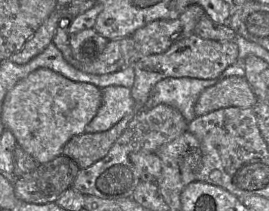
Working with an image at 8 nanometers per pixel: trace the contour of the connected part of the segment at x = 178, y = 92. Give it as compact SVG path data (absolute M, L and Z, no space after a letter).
M241 62L227 67L214 79L165 78L153 87L143 108L167 104L179 110L186 122L190 123L196 117L194 107L200 94L230 76L245 77L245 69Z

